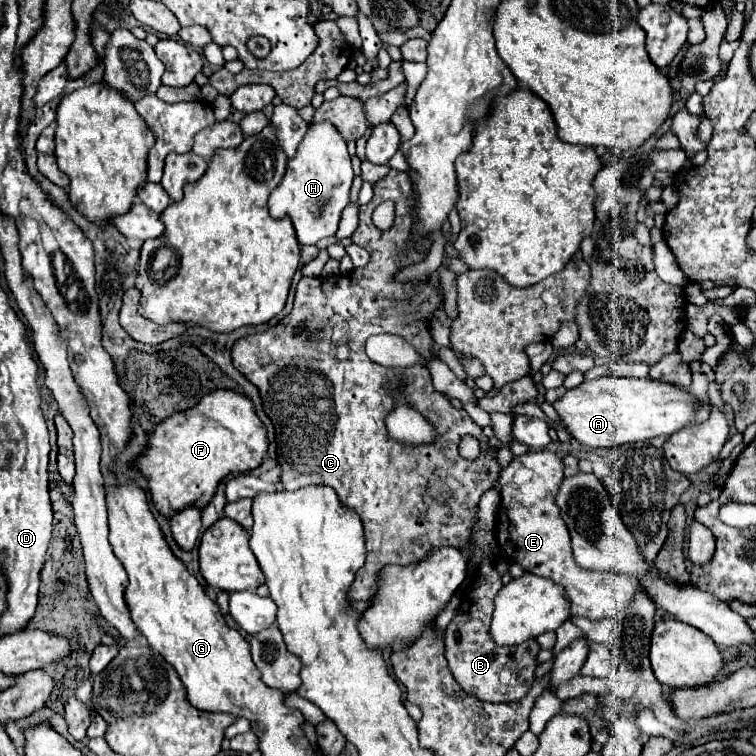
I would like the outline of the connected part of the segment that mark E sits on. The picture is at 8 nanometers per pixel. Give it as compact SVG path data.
M533 450L525 452L521 456L515 456L511 464L499 474L501 482L501 506L499 506L499 522L497 522L497 542L505 550L505 554L519 562L523 570L551 578L559 586L567 590L567 596L571 598L571 614L573 616L585 616L591 620L603 620L613 618L617 612L629 606L633 600L635 586L629 576L621 576L621 572L589 572L575 564L573 550L571 550L571 538L565 528L565 522L559 516L559 508L555 506L553 498L557 496L557 488L563 480L563 462L559 456L555 456L549 450Z

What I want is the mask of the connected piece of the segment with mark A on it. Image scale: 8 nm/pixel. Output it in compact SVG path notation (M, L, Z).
M617 376L585 380L555 400L553 408L565 430L587 448L615 448L655 436L671 436L685 424L703 422L709 416L709 406L697 406L691 394L683 388L649 378Z

